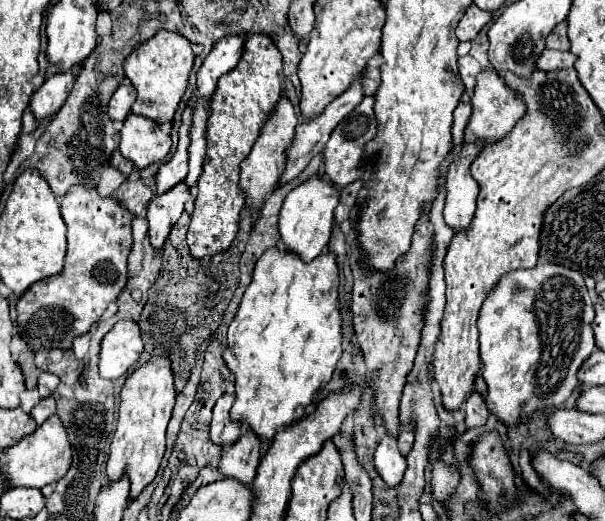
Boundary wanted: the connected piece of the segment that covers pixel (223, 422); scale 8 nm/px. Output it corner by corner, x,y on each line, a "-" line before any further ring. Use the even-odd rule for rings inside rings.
223,394
223,398
213,408
213,420
211,420
211,440
225,446
233,444
241,436
241,422
231,420
231,406
235,402
235,394

